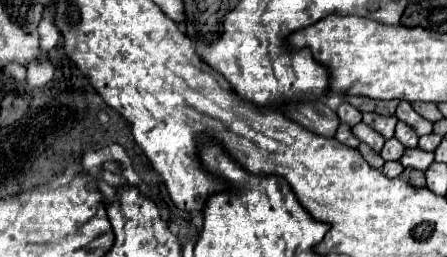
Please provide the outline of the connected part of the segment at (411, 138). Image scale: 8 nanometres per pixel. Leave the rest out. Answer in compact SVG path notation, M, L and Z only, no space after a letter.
M398 122L396 124L396 134L394 134L404 146L408 146L408 148L416 148L418 146L418 134L408 126L408 124L404 124L404 122Z

